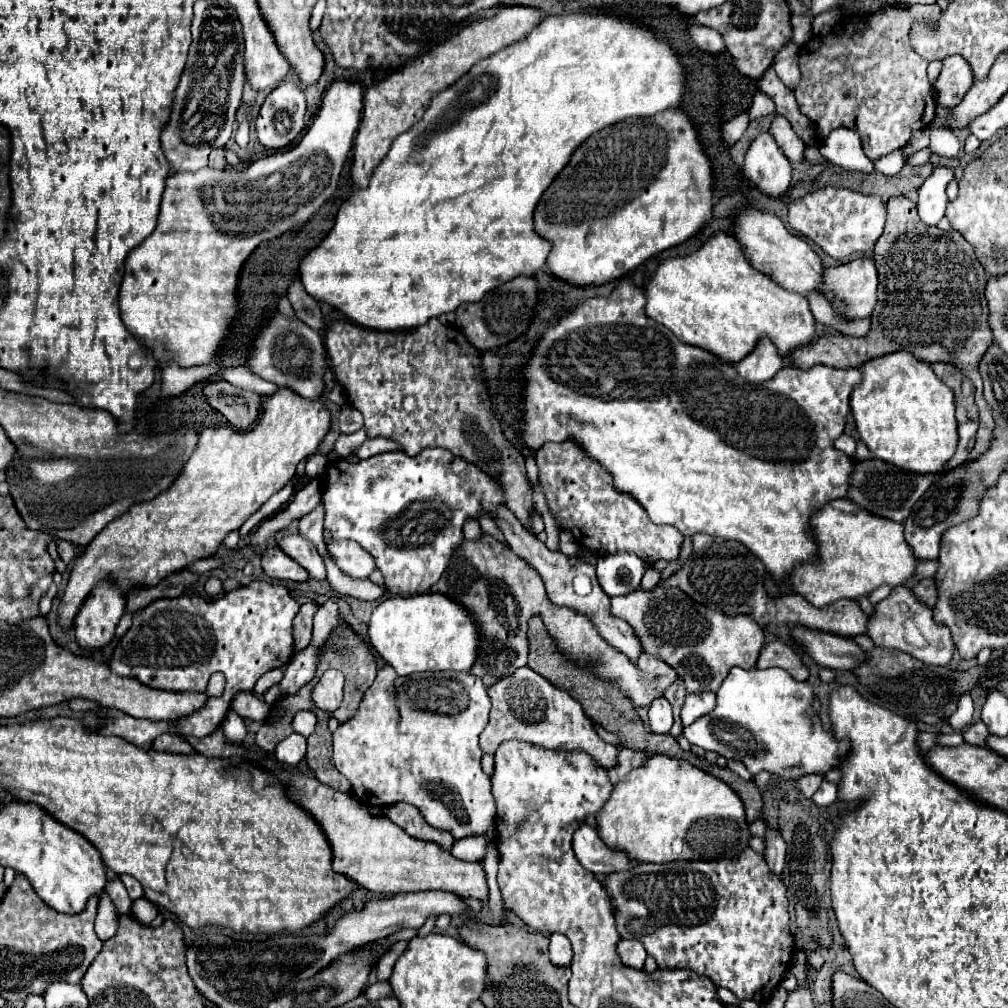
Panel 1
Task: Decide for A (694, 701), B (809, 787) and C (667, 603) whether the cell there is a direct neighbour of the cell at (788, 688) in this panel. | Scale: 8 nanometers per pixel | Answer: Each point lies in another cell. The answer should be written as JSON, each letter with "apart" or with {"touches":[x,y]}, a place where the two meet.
{"A":{"touches":[707,714]},"B":{"touches":[810,774]},"C":{"touches":[729,672]}}

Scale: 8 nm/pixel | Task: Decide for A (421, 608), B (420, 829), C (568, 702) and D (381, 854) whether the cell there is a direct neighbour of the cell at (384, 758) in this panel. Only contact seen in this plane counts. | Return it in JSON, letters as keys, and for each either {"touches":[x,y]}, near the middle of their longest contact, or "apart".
{"A":{"touches":[422,672]},"B":{"touches":[423,817]},"C":{"touches":[487,722]},"D":{"touches":[358,798]}}

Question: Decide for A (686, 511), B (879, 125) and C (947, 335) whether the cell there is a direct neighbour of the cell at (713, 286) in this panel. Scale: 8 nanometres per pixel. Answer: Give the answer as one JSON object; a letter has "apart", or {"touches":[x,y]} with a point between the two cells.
{"A":{"touches":[677,336]},"B":"apart","C":{"touches":[800,346]}}

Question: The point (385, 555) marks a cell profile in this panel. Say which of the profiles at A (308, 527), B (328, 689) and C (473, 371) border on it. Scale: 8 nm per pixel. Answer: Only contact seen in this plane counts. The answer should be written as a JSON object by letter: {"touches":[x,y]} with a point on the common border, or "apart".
{"A":{"touches":[324,513]},"B":"apart","C":{"touches":[463,459]}}

